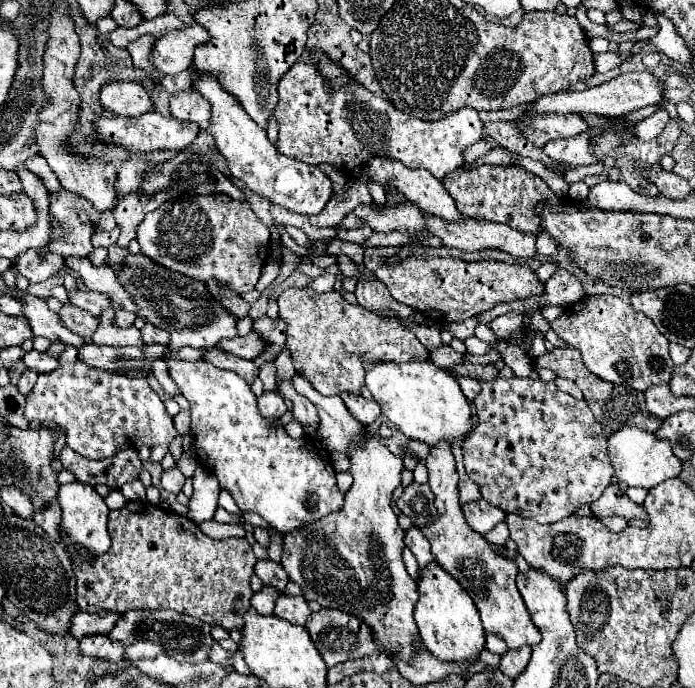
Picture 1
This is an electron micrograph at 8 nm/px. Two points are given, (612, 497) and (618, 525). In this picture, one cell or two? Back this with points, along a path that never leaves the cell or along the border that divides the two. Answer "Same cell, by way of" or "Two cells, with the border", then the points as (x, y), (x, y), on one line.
Two cells, with the border (599, 518), (609, 516), (620, 516), (625, 517), (627, 520)

